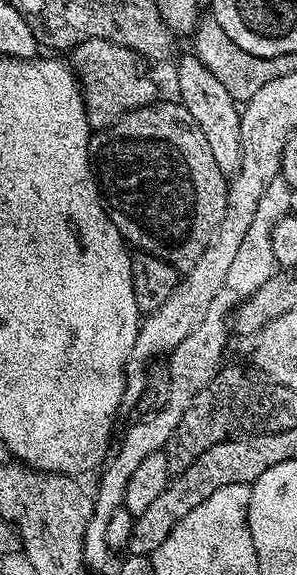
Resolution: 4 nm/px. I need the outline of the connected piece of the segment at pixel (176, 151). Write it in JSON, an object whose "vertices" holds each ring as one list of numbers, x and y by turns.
{"vertices":[[158,100,139,110,129,110,108,129,94,130,90,135,90,161,108,199,110,219,117,224,127,243,135,251,156,256,175,270,185,272,204,256,218,225,224,220,228,182,220,168,216,168,208,140,204,140,200,124,192,120,192,112,188,112,181,101,173,101]]}

